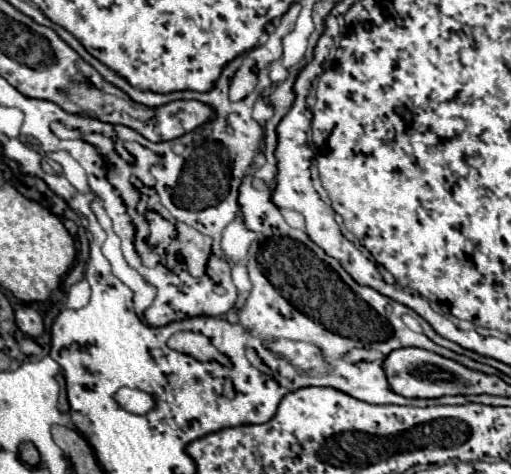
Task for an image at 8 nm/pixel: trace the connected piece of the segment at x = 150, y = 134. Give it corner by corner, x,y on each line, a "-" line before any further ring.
175,100
165,106
159,106
155,110
155,116
147,124
133,120
127,112
109,112
99,114
97,118
111,124
125,124
151,142
167,142
193,132
209,120
215,120
215,112
213,108
197,100

